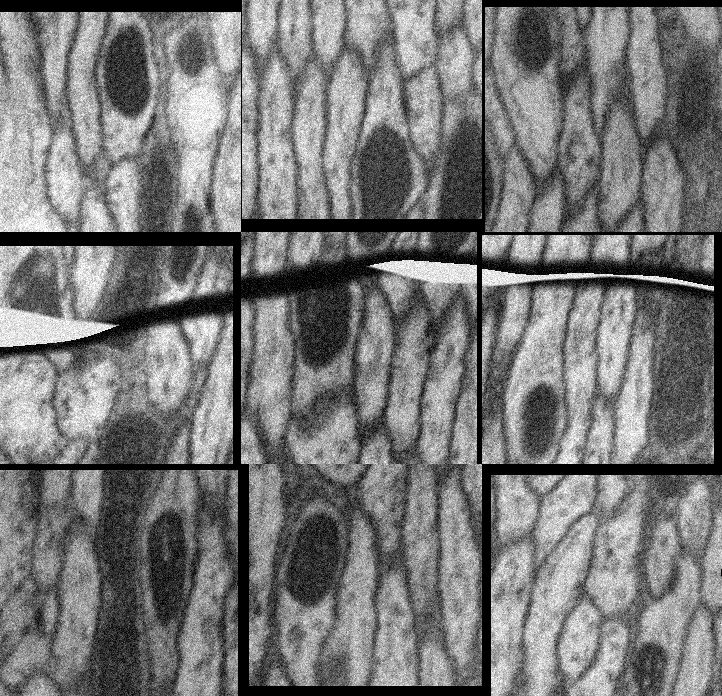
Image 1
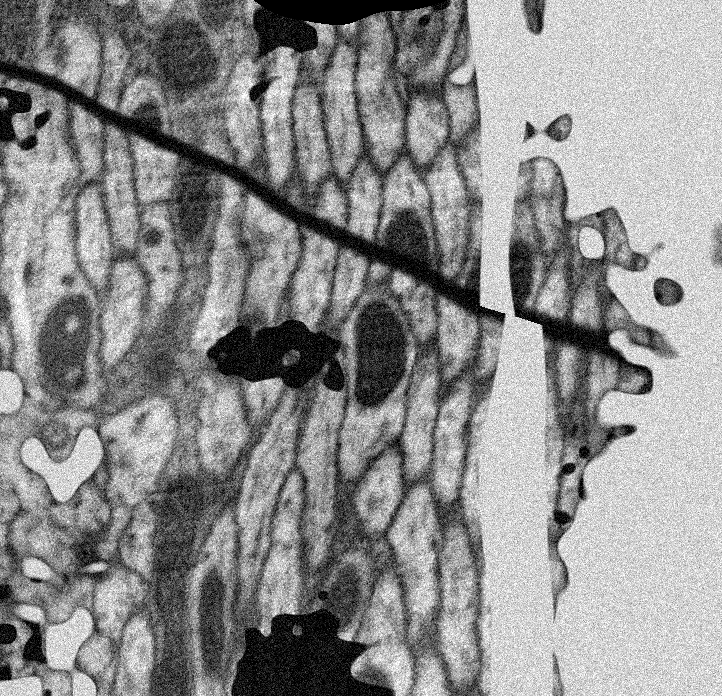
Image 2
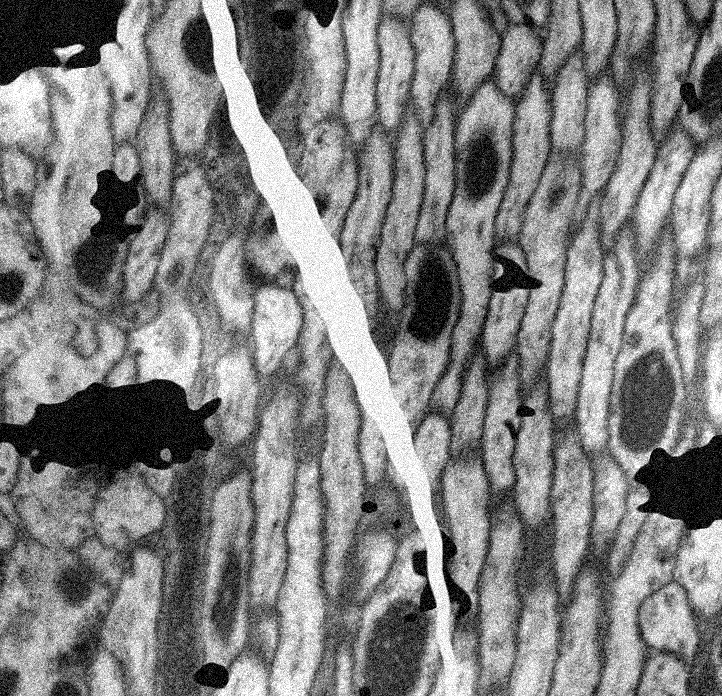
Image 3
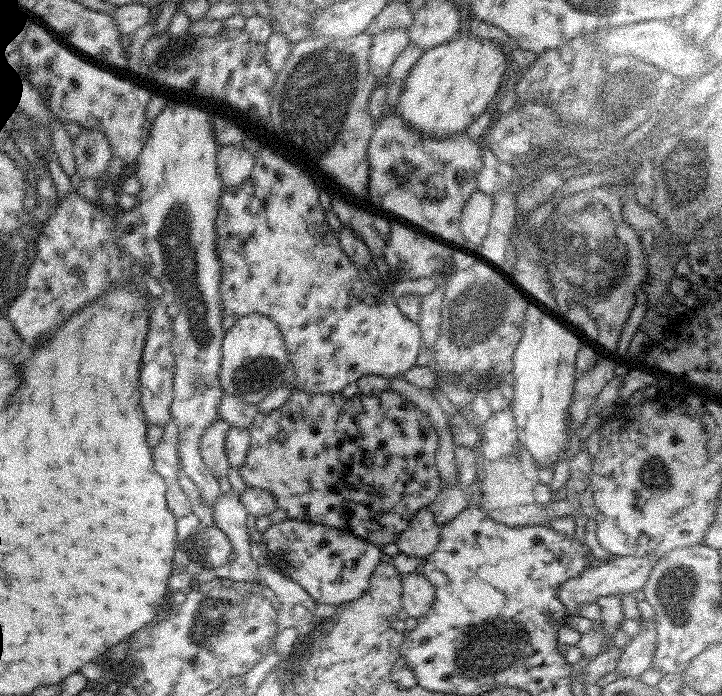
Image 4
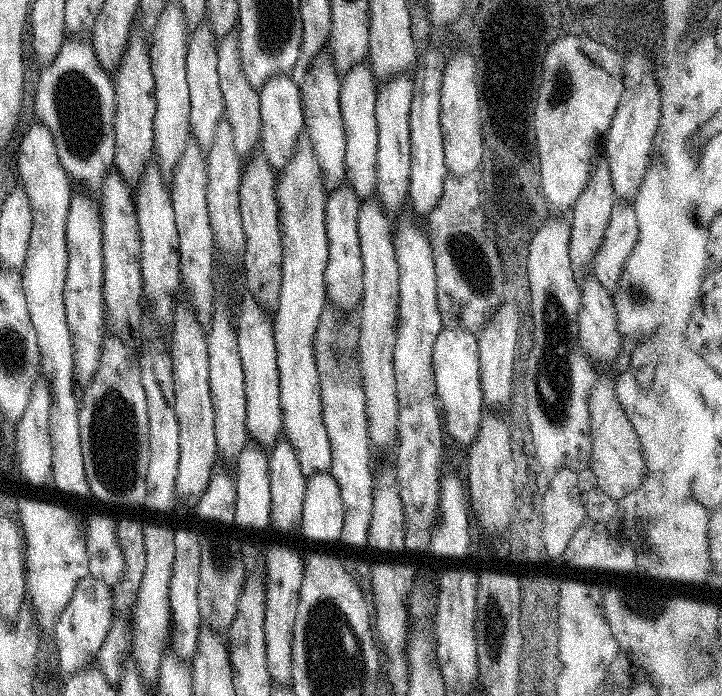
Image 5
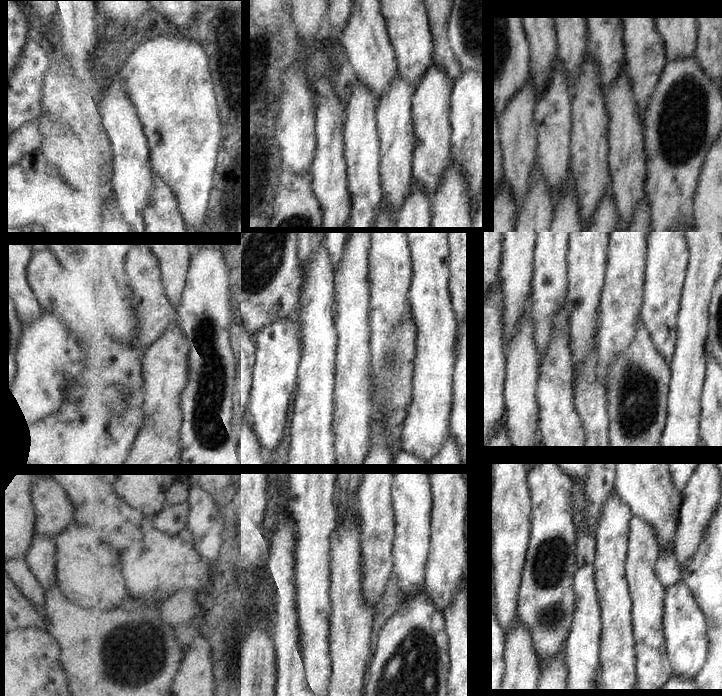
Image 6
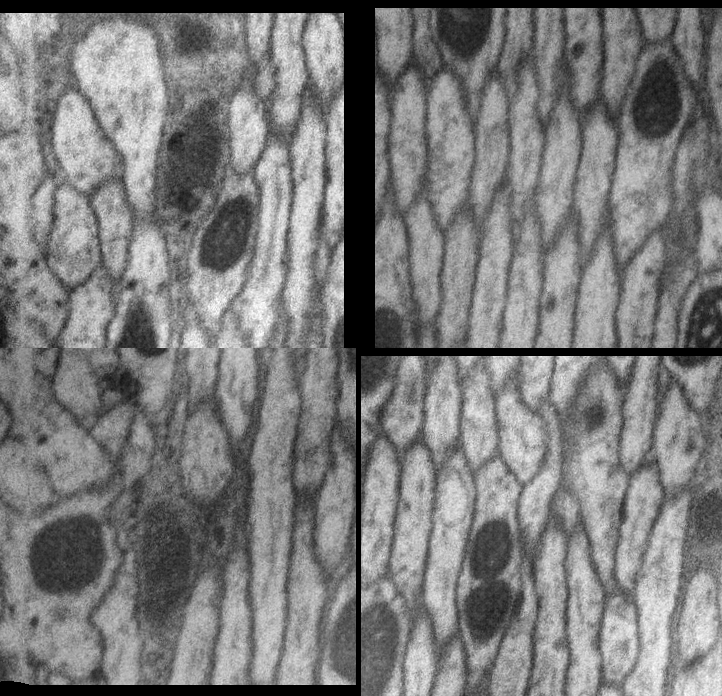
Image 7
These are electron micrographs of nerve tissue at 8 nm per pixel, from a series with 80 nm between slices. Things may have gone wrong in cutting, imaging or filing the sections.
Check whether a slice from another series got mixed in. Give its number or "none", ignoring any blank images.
4

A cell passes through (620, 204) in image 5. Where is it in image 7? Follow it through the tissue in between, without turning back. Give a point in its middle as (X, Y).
(75, 252)

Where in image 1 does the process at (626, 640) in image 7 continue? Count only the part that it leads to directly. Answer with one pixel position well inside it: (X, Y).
(580, 643)

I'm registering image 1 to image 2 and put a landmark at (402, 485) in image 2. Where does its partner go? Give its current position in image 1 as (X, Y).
(358, 462)

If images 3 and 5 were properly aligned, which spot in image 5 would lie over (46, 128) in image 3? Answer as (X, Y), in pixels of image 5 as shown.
(707, 177)

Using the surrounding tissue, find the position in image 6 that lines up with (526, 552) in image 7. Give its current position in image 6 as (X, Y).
(587, 562)

